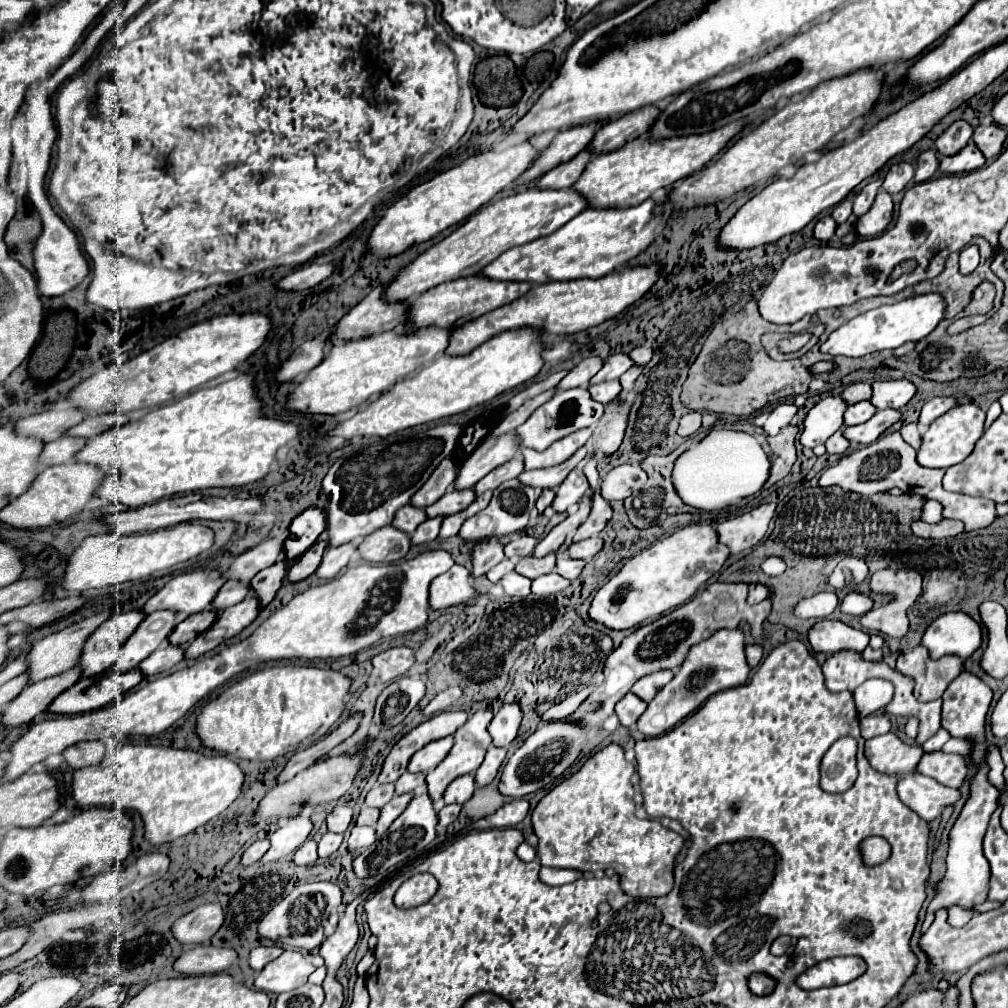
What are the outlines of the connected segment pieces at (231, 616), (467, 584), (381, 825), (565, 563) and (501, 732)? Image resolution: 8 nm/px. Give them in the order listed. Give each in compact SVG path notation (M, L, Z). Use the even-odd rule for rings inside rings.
M253 593L247 595L247 599L243 599L241 603L233 605L225 611L219 611L215 623L207 631L199 633L199 637L185 647L185 659L197 659L209 651L213 651L219 643L235 637L257 615L259 615L259 601Z
M453 565L449 571L431 581L431 609L449 609L475 595L473 579L467 567Z
M405 793L405 795L397 795L393 797L383 809L381 809L381 817L377 821L377 835L383 835L389 825L405 811L405 807L409 805L409 801L415 797L415 793Z
M559 557L557 559L557 567L555 571L567 579L577 579L581 575L585 567L585 561L583 559L569 559L569 557Z
M515 703L503 705L499 709L499 713L493 717L491 725L489 725L489 733L493 737L493 745L507 747L517 737L519 723L521 723L519 707Z

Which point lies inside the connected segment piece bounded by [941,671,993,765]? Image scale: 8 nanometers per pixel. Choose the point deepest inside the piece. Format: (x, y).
(965, 702)

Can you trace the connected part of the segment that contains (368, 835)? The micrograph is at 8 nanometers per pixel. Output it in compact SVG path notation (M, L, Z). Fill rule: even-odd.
M355 825L348 838L350 849L363 849L375 843L375 827Z

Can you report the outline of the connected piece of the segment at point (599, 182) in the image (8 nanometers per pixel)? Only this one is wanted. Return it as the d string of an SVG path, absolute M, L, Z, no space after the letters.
M739 119L701 135L683 135L671 139L639 137L613 153L603 153L599 157L595 155L573 189L589 201L589 207L635 207L649 199L657 189L701 171L739 131L743 131L745 125L747 119Z

